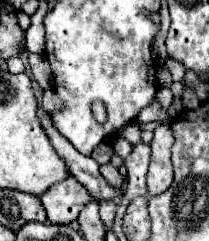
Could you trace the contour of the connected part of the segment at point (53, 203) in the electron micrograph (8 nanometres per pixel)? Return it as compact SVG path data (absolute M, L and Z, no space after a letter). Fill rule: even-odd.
M67 176L63 182L51 186L39 198L43 202L43 208L47 210L47 220L51 224L71 224L91 202L89 190L73 176Z

